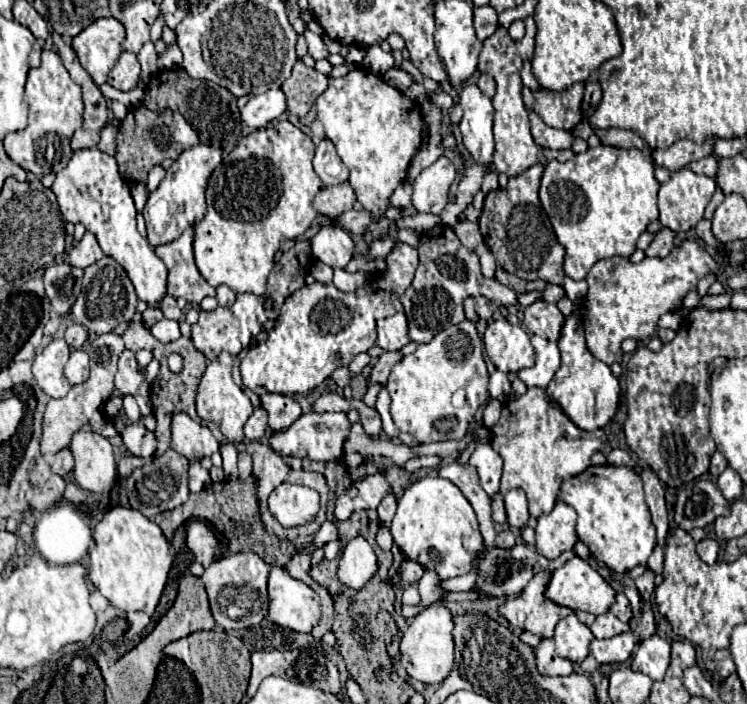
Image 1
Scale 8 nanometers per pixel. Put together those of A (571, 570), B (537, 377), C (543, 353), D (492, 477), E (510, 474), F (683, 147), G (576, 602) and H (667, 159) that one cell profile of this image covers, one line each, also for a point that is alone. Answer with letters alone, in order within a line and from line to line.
A G
B C
D
E
F H

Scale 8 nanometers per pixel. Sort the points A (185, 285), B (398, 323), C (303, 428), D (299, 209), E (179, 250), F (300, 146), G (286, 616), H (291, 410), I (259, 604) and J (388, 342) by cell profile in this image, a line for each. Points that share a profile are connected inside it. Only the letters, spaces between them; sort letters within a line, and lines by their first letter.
A E
B J
C
D F
G
H
I

